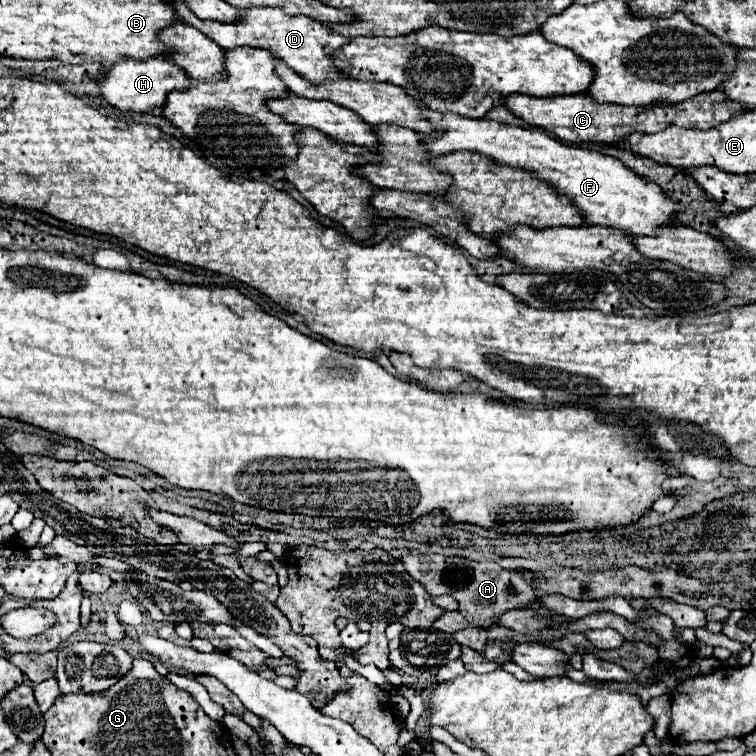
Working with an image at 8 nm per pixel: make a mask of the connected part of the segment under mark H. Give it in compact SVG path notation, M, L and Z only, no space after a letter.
M163 56L149 58L149 60L119 58L113 62L111 68L105 68L105 72L97 78L101 96L111 106L115 106L119 110L131 110L131 112L149 112L153 108L161 108L171 90L189 88L189 84L191 82L189 82L187 74L173 62L165 60Z

